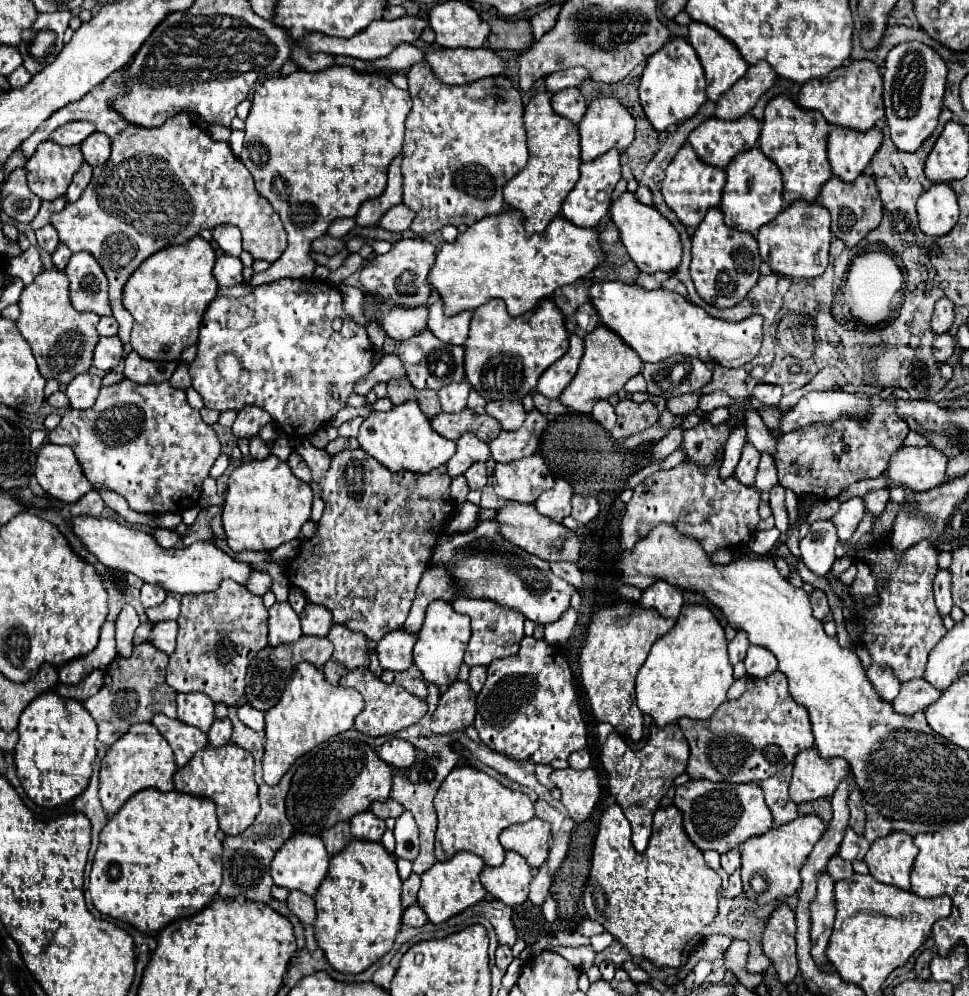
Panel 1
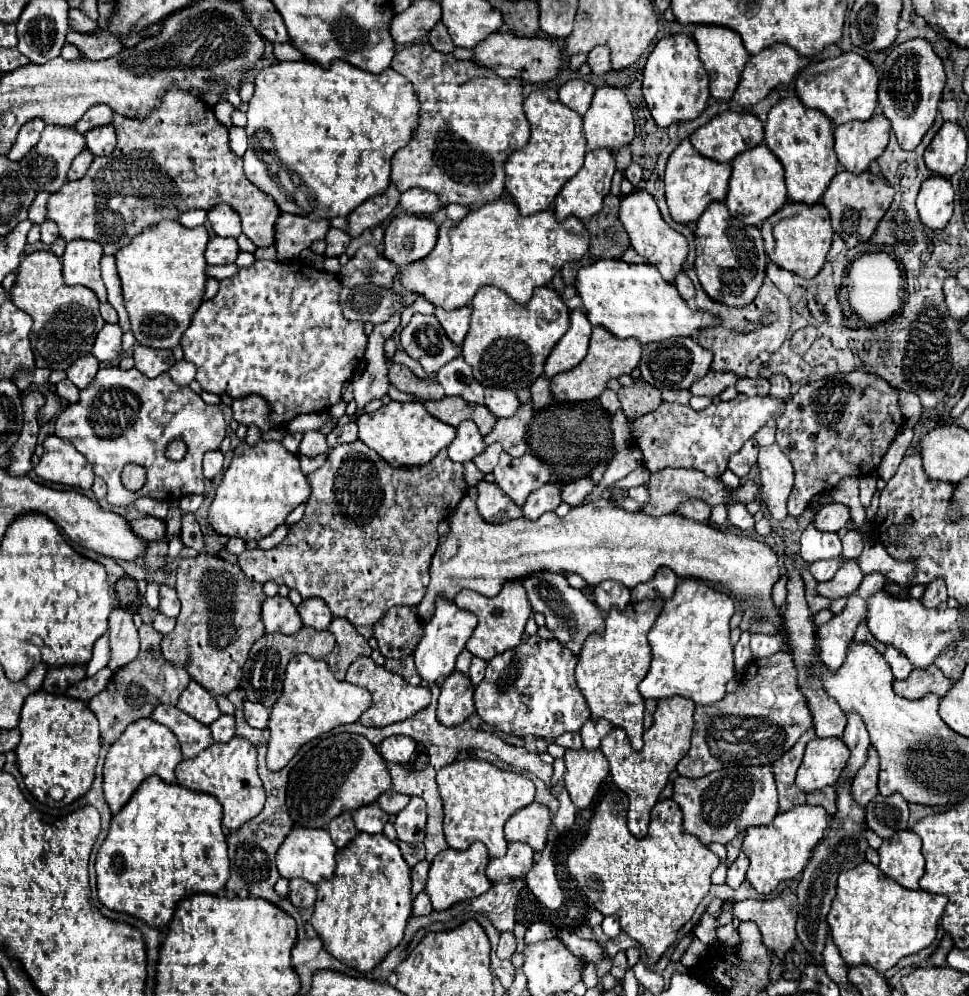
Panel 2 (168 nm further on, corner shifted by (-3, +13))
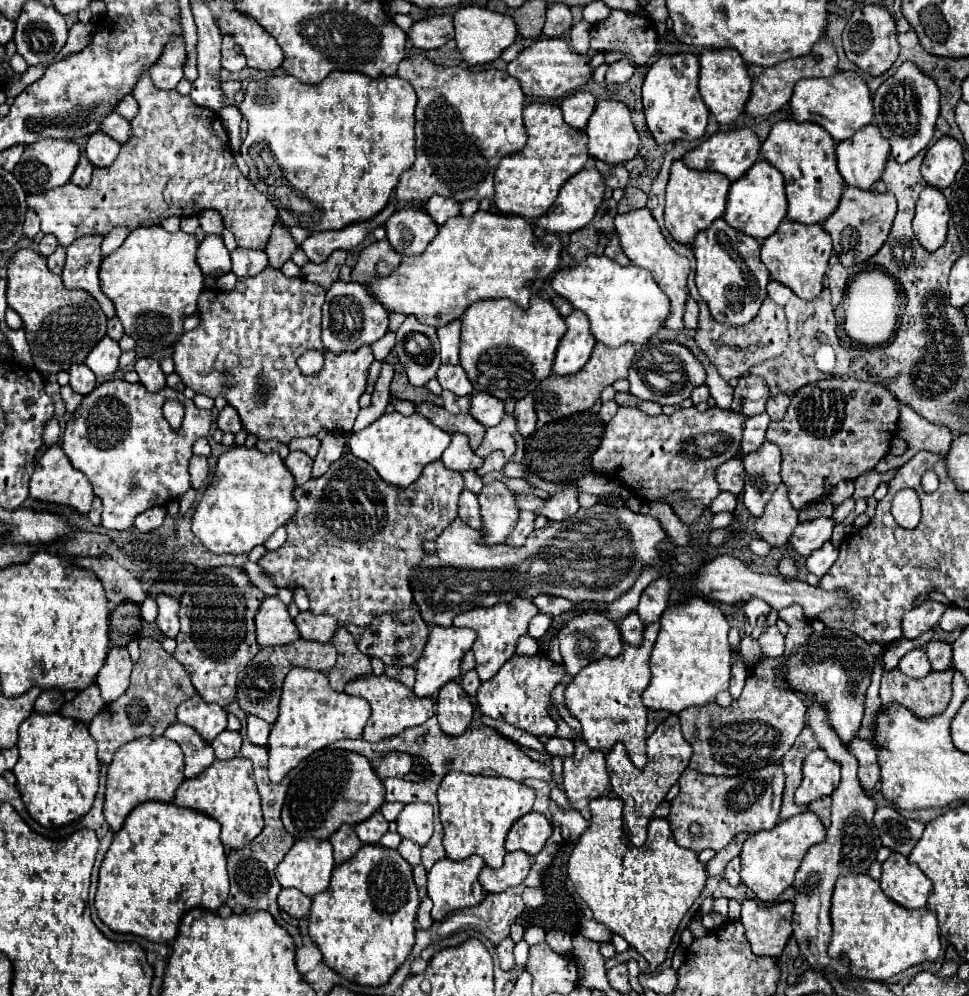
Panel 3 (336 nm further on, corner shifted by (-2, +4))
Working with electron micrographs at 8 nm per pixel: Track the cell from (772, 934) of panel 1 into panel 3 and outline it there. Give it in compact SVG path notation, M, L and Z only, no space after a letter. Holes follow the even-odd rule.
M744 899L740 921L746 929L746 937L754 955L778 957L784 951L792 935L792 913L794 903L790 901L772 907L760 907L756 901Z

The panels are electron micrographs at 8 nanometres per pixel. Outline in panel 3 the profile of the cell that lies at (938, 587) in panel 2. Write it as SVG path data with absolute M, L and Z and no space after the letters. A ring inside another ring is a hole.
M930 599L924 601L922 605L910 609L908 615L904 615L904 619L902 619L904 637L906 639L916 639L924 631L936 627L940 617L946 613L946 609L948 609L948 605L938 603L938 601L930 601Z

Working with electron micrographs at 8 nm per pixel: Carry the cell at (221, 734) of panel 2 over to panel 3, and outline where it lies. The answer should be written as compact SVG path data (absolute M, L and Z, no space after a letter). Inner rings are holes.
M222 731L212 743L212 749L216 753L216 759L232 759L240 753L240 745L242 745L242 739L240 739L240 733L238 731Z

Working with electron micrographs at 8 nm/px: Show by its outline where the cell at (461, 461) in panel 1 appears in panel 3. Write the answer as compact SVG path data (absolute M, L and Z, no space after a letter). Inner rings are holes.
M452 435L452 443L450 447L442 453L444 455L444 465L448 469L454 469L454 471L476 471L480 465L482 465L482 457L478 457L470 445L468 445L468 437L466 435Z

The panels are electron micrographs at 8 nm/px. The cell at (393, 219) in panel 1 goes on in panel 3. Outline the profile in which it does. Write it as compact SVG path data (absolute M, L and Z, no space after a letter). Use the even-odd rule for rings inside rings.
M432 195L422 209L426 211L426 215L430 215L434 219L436 225L442 225L446 219L456 217L460 213L460 205L454 199L448 197L440 197L440 195Z

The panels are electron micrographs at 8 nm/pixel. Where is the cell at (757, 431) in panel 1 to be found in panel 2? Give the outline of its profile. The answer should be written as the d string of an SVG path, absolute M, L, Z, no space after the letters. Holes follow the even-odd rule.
M709 372L705 374L705 378L693 382L693 386L689 388L693 396L719 396L725 388L735 386L737 384L737 376L729 374L729 372Z

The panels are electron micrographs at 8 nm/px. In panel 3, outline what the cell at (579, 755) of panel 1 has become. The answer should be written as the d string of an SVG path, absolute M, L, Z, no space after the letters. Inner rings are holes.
M550 737L550 741L546 743L546 751L550 755L558 755L558 757L568 757L574 753L574 741L572 739L560 739L560 737Z

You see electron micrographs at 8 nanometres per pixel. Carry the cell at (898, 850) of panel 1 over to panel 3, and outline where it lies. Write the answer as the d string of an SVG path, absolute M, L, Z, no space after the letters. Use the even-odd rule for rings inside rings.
M892 853L882 863L880 877L882 891L896 903L906 909L920 909L926 905L926 899L932 891L930 879L908 861L906 855Z

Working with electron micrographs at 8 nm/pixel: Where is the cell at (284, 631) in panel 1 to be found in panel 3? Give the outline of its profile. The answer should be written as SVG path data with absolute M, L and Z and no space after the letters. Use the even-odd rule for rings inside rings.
M266 597L256 613L258 645L288 645L300 637L284 603L276 597Z

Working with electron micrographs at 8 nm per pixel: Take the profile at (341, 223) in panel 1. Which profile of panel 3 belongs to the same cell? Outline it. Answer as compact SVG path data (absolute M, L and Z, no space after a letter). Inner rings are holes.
M278 219L274 231L272 231L272 239L268 241L268 247L264 249L268 255L268 263L276 269L280 269L298 249L298 243L294 241L294 237L288 233L286 225L282 219Z

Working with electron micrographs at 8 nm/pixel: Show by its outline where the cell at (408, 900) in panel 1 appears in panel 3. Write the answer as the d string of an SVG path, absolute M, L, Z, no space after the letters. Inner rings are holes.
M422 865L414 867L414 881L416 881L416 887L418 887L420 899L424 899L426 897L426 869Z

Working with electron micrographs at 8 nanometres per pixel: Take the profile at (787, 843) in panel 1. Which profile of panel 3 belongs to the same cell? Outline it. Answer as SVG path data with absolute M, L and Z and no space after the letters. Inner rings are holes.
M800 813L792 819L780 821L770 831L758 831L748 835L744 841L740 859L742 859L742 871L740 879L746 887L750 887L758 899L762 901L774 901L784 889L788 889L794 883L794 875L798 865L802 863L808 849L816 843L822 843L826 839L826 829L820 823L820 817L814 813Z

